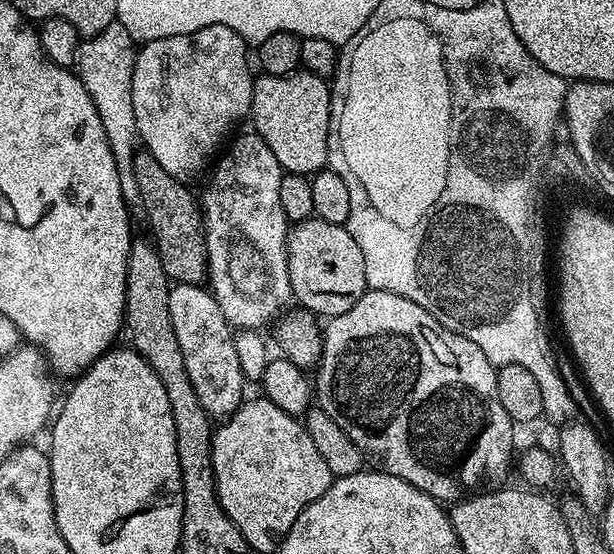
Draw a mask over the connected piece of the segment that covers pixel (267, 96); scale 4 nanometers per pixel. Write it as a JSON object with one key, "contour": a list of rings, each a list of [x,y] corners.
{"contour":[[[296,71],[284,77],[277,75],[256,76],[249,121],[255,124],[252,125],[254,132],[258,133],[261,139],[265,139],[265,143],[269,143],[269,151],[273,151],[273,155],[277,155],[277,163],[283,168],[284,173],[314,175],[319,170],[328,168],[331,85],[324,78],[306,71]]]}

